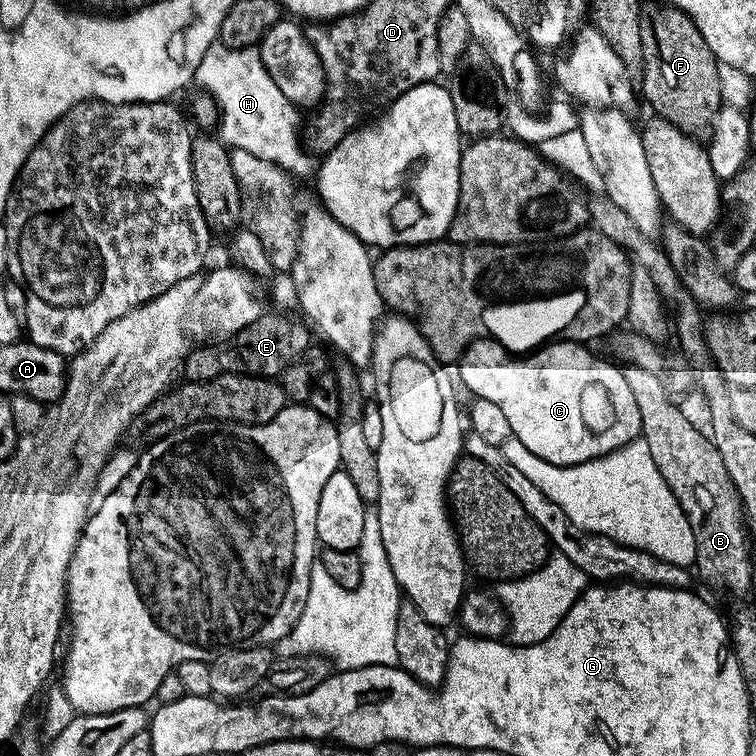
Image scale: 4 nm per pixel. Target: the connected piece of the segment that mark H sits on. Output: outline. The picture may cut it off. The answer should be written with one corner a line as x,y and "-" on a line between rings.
217,40
202,56
193,79
196,86
202,86
201,89
216,101
218,138
229,148
247,150
258,158
278,164
293,177
311,177
317,171
317,159
303,148
302,138
300,140
296,132
299,111
275,85
261,60
259,47
230,49

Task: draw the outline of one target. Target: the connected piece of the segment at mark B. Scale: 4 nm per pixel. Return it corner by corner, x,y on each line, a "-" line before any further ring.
633,368
623,369
626,386
634,394
634,402
638,405
640,415
640,436
650,446
650,455
654,457
654,466
658,466
658,474
670,486
674,498
686,514
690,526
694,530
696,543
695,571
712,588
725,588
728,592
740,596
752,588
752,556
748,553
748,535
750,529
746,523
744,508
738,498
738,490
734,482
730,482
730,474
726,474
726,462
722,462
722,454
718,454
715,444
707,435
704,436
684,417
684,412
668,397
670,388
667,383
660,381
661,377
650,370

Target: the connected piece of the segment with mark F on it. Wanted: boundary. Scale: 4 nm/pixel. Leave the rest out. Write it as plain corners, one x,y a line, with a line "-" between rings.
660,4
643,5
640,13
640,29
642,30
642,58
644,59
644,74
639,77
638,84
644,87
644,96
653,108
655,115
661,120
670,122
682,130
687,136
703,137
709,131
714,118
721,108
720,82
718,76
718,61
716,56
706,46
706,38
698,34
698,26
679,8

